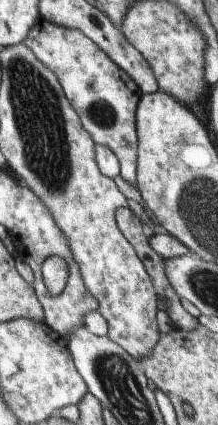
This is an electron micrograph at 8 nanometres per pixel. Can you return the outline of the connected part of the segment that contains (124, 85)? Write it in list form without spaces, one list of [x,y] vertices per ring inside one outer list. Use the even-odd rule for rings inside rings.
[[[38,16],[21,43],[57,77],[59,89],[77,113],[83,129],[94,144],[108,146],[117,158],[121,179],[135,187],[135,109],[140,99],[136,85],[98,45],[77,29],[59,27]]]

